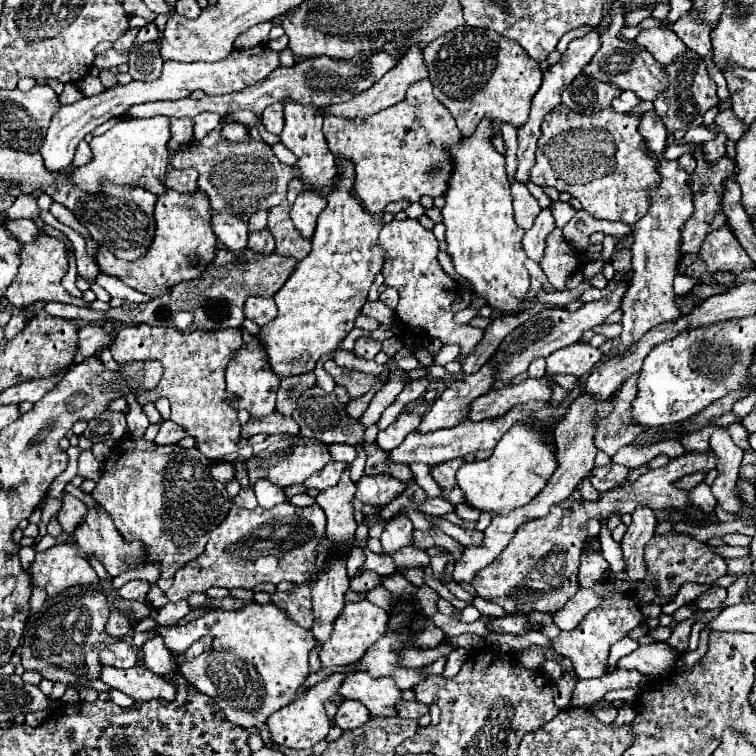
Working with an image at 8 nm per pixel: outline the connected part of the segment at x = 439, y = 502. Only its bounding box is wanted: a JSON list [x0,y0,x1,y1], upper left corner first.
[420,498,454,514]

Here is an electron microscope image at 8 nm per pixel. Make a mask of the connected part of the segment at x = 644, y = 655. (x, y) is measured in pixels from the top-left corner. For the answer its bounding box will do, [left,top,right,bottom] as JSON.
[618,642,680,676]

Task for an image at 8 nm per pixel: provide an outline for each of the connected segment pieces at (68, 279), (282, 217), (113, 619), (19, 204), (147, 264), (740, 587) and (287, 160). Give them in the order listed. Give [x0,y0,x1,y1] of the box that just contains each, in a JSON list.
[[62,254,82,296],[268,200,310,260],[106,610,132,638],[6,194,40,220],[96,188,218,296],[721,575,748,610],[272,142,296,166]]

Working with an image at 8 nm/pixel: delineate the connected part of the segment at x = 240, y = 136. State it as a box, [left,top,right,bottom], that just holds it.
[222,122,250,142]

